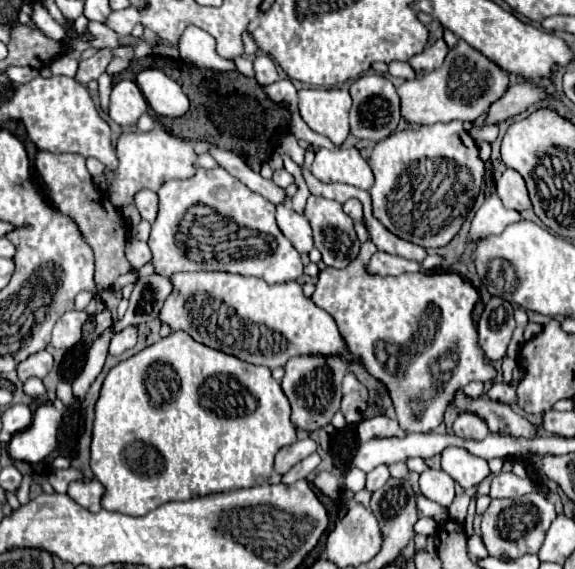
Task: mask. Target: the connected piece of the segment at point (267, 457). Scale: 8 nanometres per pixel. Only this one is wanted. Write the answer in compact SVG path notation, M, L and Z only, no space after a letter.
M171 332L167 338L161 338L153 346L143 348L135 356L119 362L115 368L109 370L97 406L95 406L95 426L93 426L93 444L91 444L91 470L95 478L107 488L101 506L109 512L119 512L127 516L143 516L155 506L161 506L165 502L173 500L189 500L195 496L205 496L211 492L229 492L235 488L251 488L263 484L271 472L273 472L273 456L275 450L295 442L295 428L291 424L291 406L285 400L285 394L281 390L281 384L271 376L271 370L267 366L255 366L247 364L235 356L223 354L219 350L213 350L197 340L193 340L187 332Z

